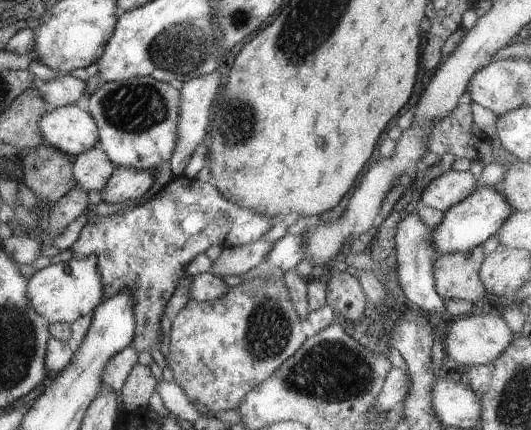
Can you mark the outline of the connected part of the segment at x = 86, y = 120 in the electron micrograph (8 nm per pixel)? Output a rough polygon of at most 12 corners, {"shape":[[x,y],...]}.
{"shape":[[75,104],[39,123],[44,145],[75,158],[98,146],[98,126]]}

